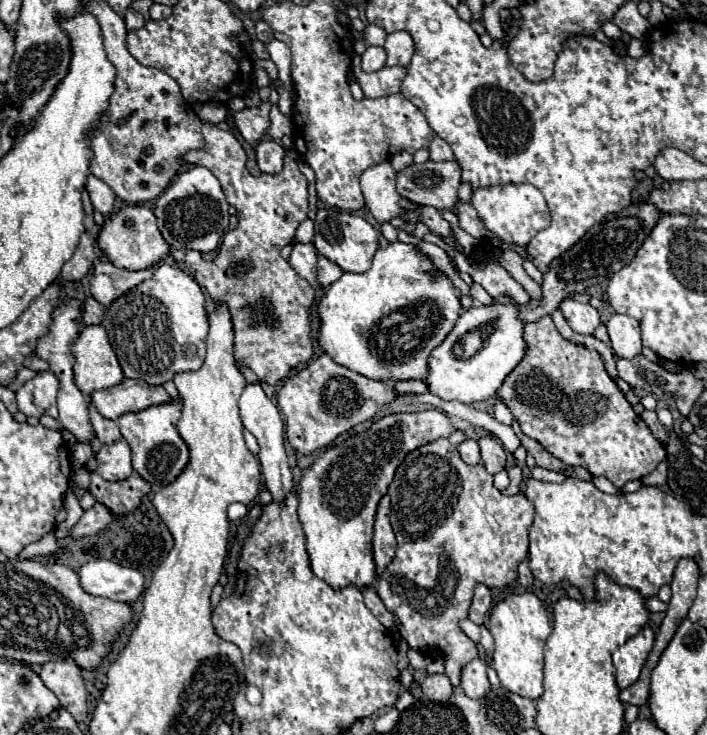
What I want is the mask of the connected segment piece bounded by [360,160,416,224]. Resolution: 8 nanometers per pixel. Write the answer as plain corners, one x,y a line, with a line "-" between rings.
388,160
378,162
376,166
370,166
360,176
360,186
362,186
364,200
366,200
366,208
372,212
378,224
390,222
402,210
416,206
410,200
400,198
394,184
396,184
396,170
392,168

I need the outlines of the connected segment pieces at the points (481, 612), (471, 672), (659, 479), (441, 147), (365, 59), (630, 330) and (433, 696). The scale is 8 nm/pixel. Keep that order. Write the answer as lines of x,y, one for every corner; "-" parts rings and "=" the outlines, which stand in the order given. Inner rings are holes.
478,584
476,590
474,590
474,598
472,598
472,606
470,606
470,612
468,612
468,618
482,626
484,624
484,618
488,614
488,610
492,608
492,598
490,598
490,590
484,586
484,584
=
474,658
464,666
460,686
458,686
468,698
482,698
490,690
490,682
486,678
486,666
480,658
=
660,462
658,468
652,474
648,474
648,476
642,478
642,484
644,486
662,486
666,482
666,472
668,472
668,464
=
434,136
432,138
432,144
430,144
430,160
444,162
444,160
452,160
452,158
454,158
454,154
452,154
450,146
442,138
=
368,48
364,54
362,54
362,62
360,62
360,68
364,72
376,72
376,70
382,70
384,68
384,62
386,62
386,52
384,48
=
614,314
608,324
608,336
612,342
612,350
620,358
632,360
642,352
642,340
640,340
640,324
636,318
624,316
624,314
=
428,674
422,680
420,688
422,688
422,694
432,702
448,702
448,698
454,692
454,686
444,674

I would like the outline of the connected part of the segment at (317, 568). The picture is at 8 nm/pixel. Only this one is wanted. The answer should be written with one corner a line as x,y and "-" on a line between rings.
440,410
414,414
388,414
368,430
324,450
298,482
298,516
306,532
306,548
312,572
332,588
354,584
358,588
376,582
372,558
372,530
380,498
386,494
404,456
428,442
454,432
450,418

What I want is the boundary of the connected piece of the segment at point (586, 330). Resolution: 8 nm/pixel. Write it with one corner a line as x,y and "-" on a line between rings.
564,298
564,302
560,302
560,312
568,326
578,334
594,334
596,326
600,324
600,314
596,308
590,304
580,304
572,298

